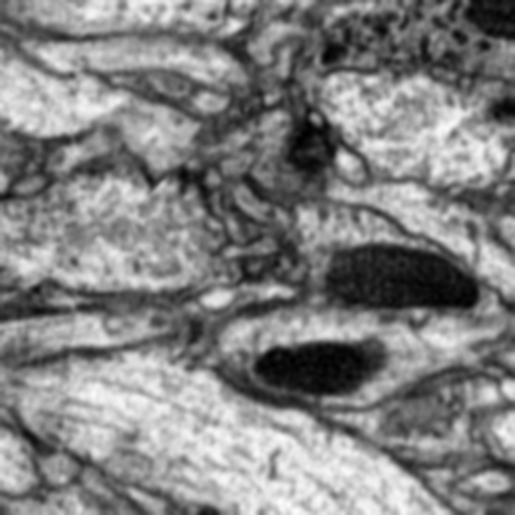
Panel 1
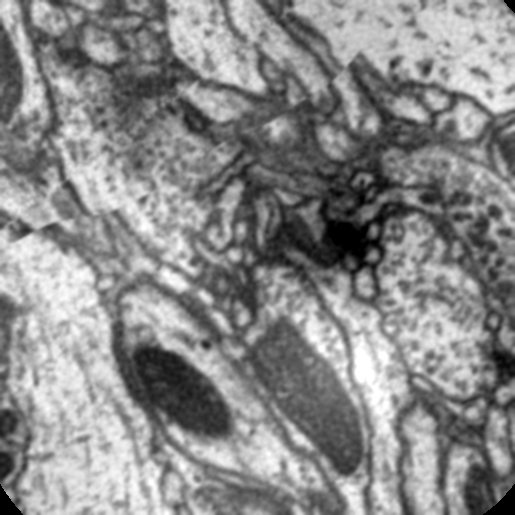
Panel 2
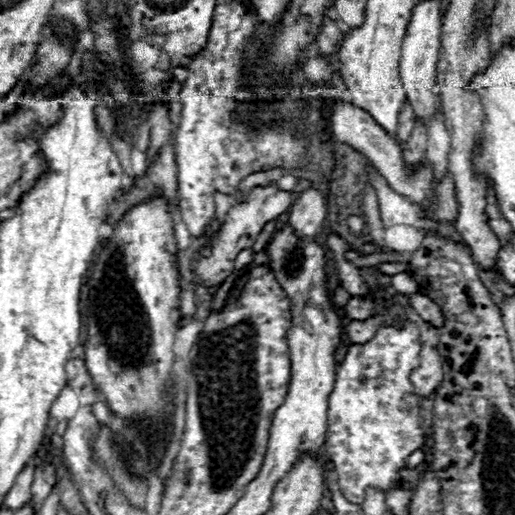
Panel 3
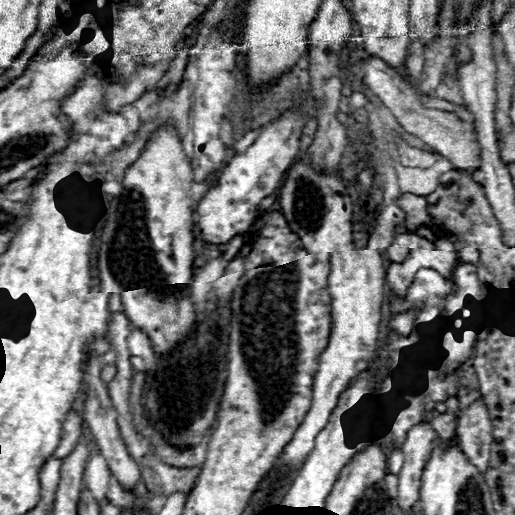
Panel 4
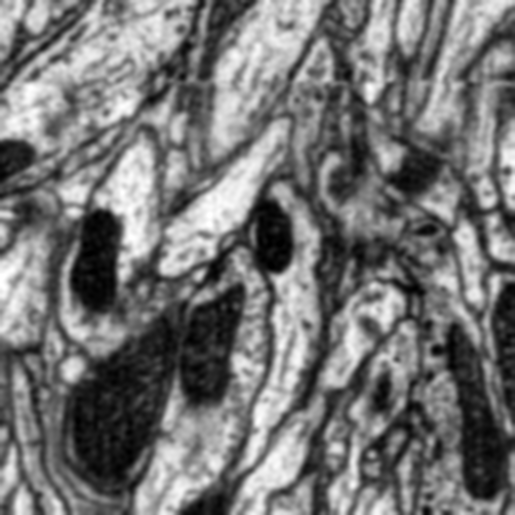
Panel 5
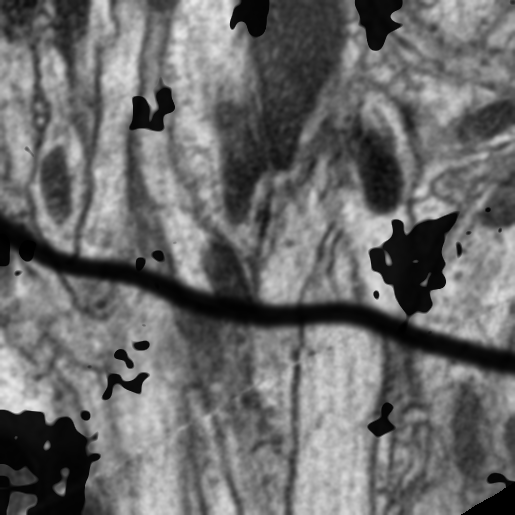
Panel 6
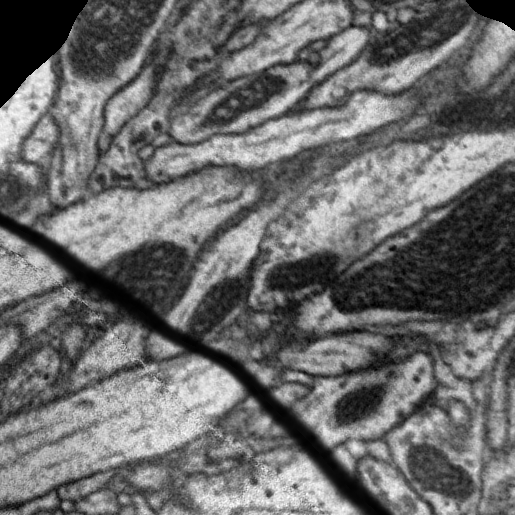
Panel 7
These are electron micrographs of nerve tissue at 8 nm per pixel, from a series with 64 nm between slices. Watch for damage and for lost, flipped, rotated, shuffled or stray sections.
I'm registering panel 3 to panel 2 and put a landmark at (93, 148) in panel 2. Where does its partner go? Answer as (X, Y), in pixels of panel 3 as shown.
(216, 86)

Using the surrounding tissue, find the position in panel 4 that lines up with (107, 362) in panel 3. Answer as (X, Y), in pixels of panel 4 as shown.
(148, 316)

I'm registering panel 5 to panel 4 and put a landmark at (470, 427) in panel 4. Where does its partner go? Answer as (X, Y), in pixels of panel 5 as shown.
(398, 479)

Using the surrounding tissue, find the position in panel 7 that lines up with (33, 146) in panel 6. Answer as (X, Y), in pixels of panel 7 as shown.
(277, 58)

